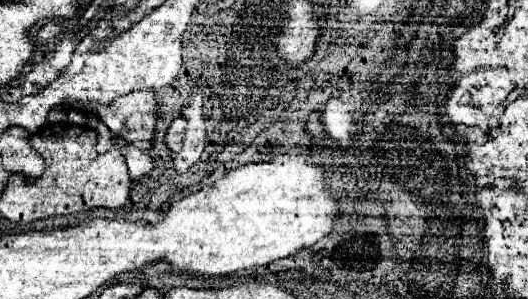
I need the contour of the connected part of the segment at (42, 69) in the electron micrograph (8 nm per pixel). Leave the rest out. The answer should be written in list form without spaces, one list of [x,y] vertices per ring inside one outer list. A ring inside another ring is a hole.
[[[46,60],[40,62],[40,64],[34,64],[34,68],[28,70],[28,74],[26,74],[24,82],[22,82],[24,84],[22,94],[36,94],[36,92],[40,92],[56,76],[58,76],[58,70],[54,70]]]

